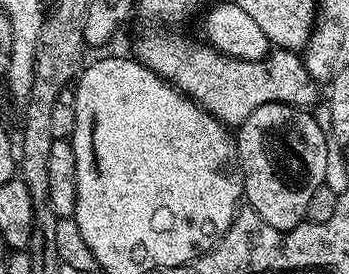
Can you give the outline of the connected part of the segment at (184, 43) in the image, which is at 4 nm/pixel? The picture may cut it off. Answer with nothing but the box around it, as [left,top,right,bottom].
[135,28,319,126]

